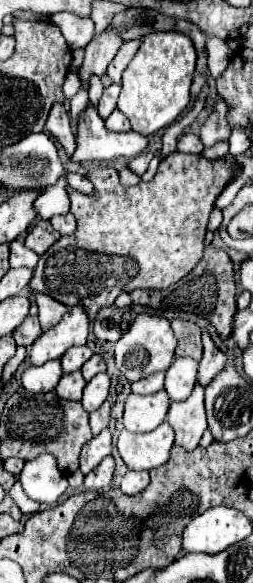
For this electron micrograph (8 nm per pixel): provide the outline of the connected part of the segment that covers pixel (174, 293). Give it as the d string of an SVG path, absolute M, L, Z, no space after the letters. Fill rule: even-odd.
M213 244L205 246L203 258L199 260L199 264L177 284L173 284L167 290L133 290L133 292L123 292L117 300L115 306L123 308L123 306L131 306L131 304L143 304L149 306L157 312L165 312L165 310L183 310L183 312L195 312L195 314L203 314L219 332L221 340L225 342L231 334L231 326L233 326L233 318L237 304L235 304L236 282L235 268L233 268L233 260L229 258L229 254L225 250L215 248Z

